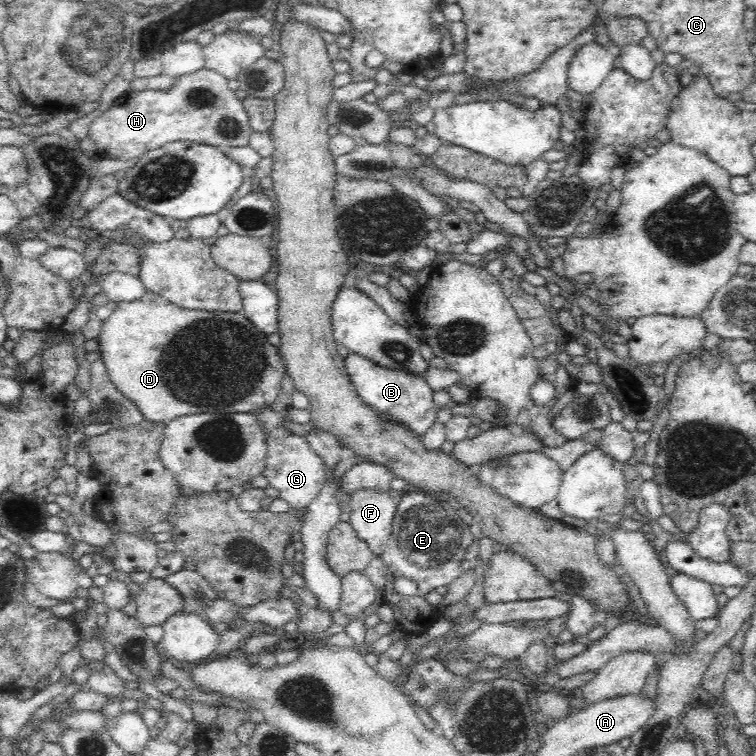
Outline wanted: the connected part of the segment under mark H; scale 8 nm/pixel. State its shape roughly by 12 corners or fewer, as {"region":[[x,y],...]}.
{"region":[[206,67],[124,93],[88,126],[96,155],[136,164],[189,141],[250,146],[228,79]]}

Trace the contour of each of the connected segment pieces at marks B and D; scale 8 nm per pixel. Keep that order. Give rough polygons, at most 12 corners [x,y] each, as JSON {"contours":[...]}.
{"contours":[[[345,358],[368,407],[423,435],[438,406],[425,373]],[[146,291],[98,341],[143,420],[258,414],[287,373],[243,311]]]}

